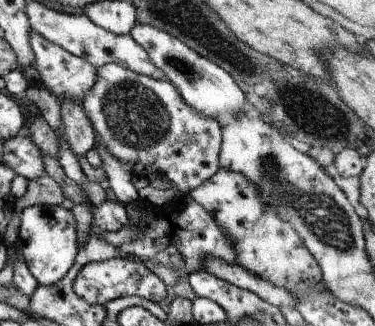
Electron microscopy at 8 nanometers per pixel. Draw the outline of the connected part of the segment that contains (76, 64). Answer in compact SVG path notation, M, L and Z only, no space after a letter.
M30 29L29 47L33 51L33 67L37 69L37 80L34 81L36 86L43 86L49 90L61 105L61 99L69 99L75 105L83 107L83 98L85 93L93 87L95 83L95 73L97 68L83 59L67 53L65 49L58 47L55 43L47 41L43 35L38 35Z

